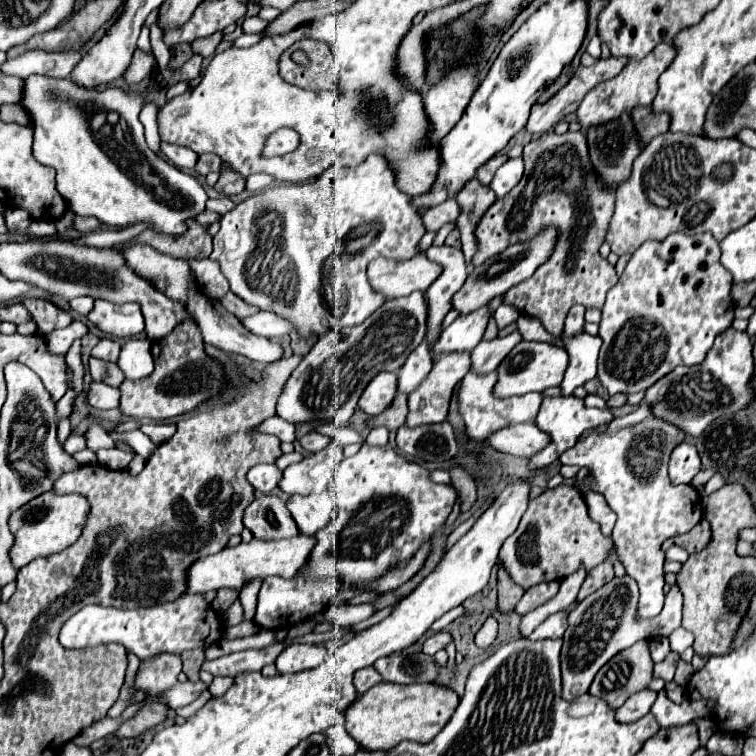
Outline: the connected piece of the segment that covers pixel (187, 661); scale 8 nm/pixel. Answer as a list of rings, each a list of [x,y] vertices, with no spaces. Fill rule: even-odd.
[[[181,654],[181,658],[183,658],[183,672],[187,674],[187,678],[191,682],[197,682],[199,680],[199,666],[205,660],[205,656],[203,654]]]

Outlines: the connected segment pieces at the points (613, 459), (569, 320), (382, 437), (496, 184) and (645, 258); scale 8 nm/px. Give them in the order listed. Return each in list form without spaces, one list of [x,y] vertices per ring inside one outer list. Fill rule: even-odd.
[[[649,416],[635,426],[627,426],[617,434],[609,434],[607,426],[601,424],[589,432],[581,442],[575,444],[561,464],[575,464],[587,468],[591,490],[605,496],[611,510],[617,514],[613,528],[613,542],[617,546],[617,558],[627,574],[639,584],[639,616],[653,618],[663,608],[663,560],[665,554],[661,544],[667,538],[689,532],[703,518],[701,498],[693,486],[673,486],[667,478],[669,454],[681,444],[685,432],[661,418]]]
[[[575,306],[575,308],[569,310],[569,314],[565,318],[565,334],[567,336],[573,336],[573,334],[581,334],[583,332],[583,324],[585,324],[583,312],[585,312],[583,306]]]
[[[377,427],[370,431],[365,443],[371,446],[383,446],[388,442],[389,430],[386,427]]]
[[[521,158],[515,160],[507,160],[497,172],[495,178],[491,182],[491,190],[497,194],[497,198],[505,196],[505,192],[511,192],[517,186],[517,180],[521,180],[523,176],[523,164]]]
[[[675,232],[663,242],[645,242],[631,256],[619,282],[607,292],[607,302],[603,306],[603,318],[597,332],[597,336],[603,340],[597,360],[597,378],[611,396],[619,392],[633,394],[647,390],[659,378],[673,372],[673,368],[679,364],[699,366],[711,350],[715,338],[731,328],[735,320],[731,298],[733,276],[721,266],[719,256],[721,248],[711,232],[695,236]]]

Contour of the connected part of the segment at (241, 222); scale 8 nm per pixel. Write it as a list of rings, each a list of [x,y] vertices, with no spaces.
[[[369,154],[355,170],[347,166],[331,166],[313,182],[267,188],[265,192],[239,202],[231,212],[221,216],[219,224],[221,228],[213,236],[213,252],[209,258],[219,262],[231,292],[259,310],[287,318],[301,338],[321,336],[329,330],[343,330],[367,320],[387,302],[383,294],[371,288],[365,274],[367,264],[377,256],[417,256],[417,246],[425,234],[425,226],[413,200],[397,188],[395,172],[389,166],[389,160],[381,154]]]

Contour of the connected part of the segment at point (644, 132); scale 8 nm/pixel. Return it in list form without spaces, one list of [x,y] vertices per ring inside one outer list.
[[[637,106],[631,110],[631,116],[633,116],[635,128],[645,144],[649,140],[653,140],[653,136],[665,134],[669,130],[669,114],[667,112],[653,114],[651,106]]]

